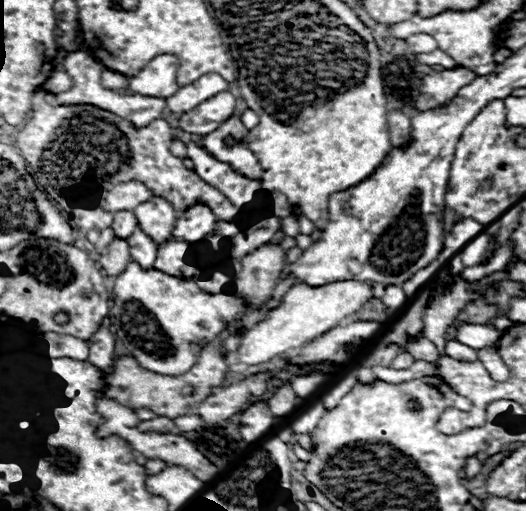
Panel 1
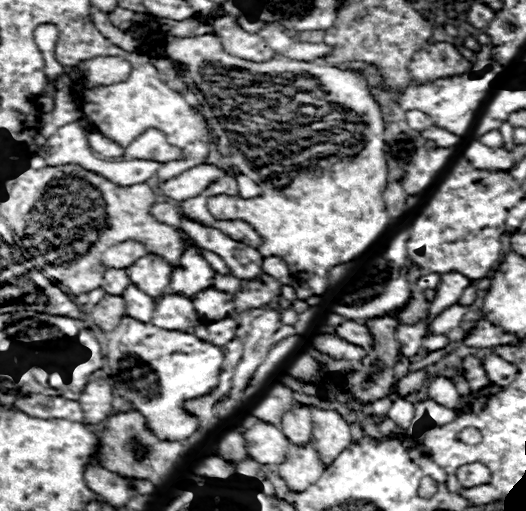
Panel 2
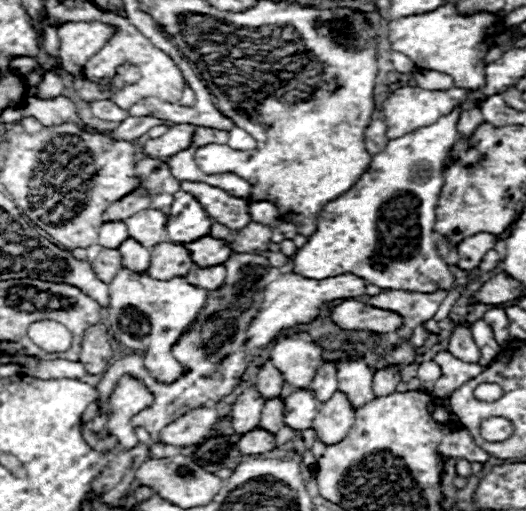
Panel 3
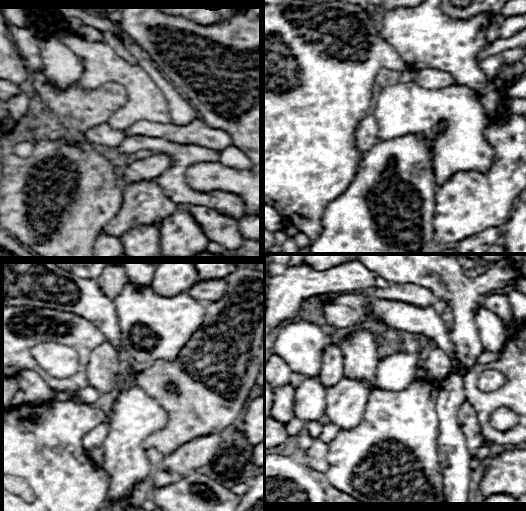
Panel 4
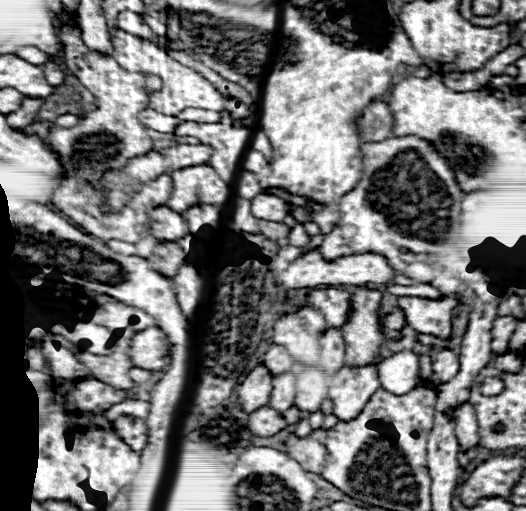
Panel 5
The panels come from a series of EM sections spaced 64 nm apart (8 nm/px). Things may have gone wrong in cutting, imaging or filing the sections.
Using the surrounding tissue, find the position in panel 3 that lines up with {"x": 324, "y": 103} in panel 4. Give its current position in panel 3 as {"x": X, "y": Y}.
{"x": 329, "y": 101}

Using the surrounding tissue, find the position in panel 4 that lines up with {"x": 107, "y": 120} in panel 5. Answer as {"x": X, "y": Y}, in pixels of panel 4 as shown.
{"x": 65, "y": 142}

